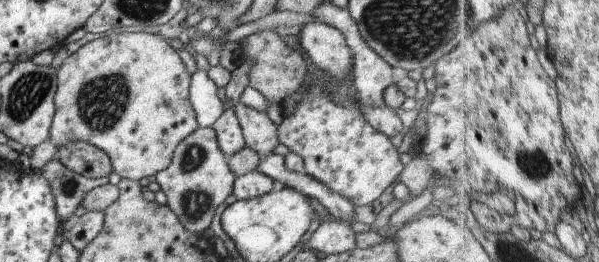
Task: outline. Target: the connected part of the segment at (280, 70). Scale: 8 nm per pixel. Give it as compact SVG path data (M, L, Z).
M273 30L251 34L245 40L245 46L242 46L242 54L244 60L249 58L253 64L249 72L249 85L271 103L282 104L287 96L299 90L305 80L308 66L303 56L293 48L289 48L285 43L285 38Z

